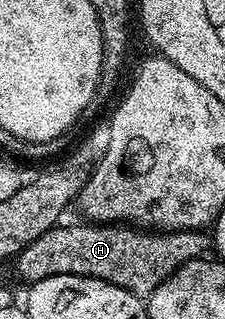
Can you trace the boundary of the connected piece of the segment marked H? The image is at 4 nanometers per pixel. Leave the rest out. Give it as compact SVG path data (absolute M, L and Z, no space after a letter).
M59 223L49 229L40 239L28 243L18 252L16 264L18 273L33 283L40 279L48 279L52 275L80 275L112 283L116 287L124 287L124 291L132 291L138 297L149 298L151 293L160 287L181 265L189 261L199 260L208 249L208 237L205 232L196 229L175 229L173 231L151 231L125 223L81 223L82 225L65 225Z

